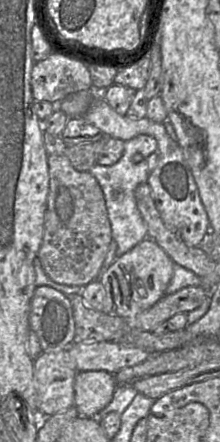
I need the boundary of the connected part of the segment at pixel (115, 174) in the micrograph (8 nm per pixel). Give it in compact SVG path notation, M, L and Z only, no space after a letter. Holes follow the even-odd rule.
M138 135L124 142L122 157L114 165L95 164L90 174L98 181L105 199L107 215L111 224L112 239L117 244L117 257L123 255L145 238L148 238L146 223L137 207L135 190L141 183L147 183L149 177L148 158L158 149L157 141L150 135ZM141 153L143 160L134 163L132 156Z

